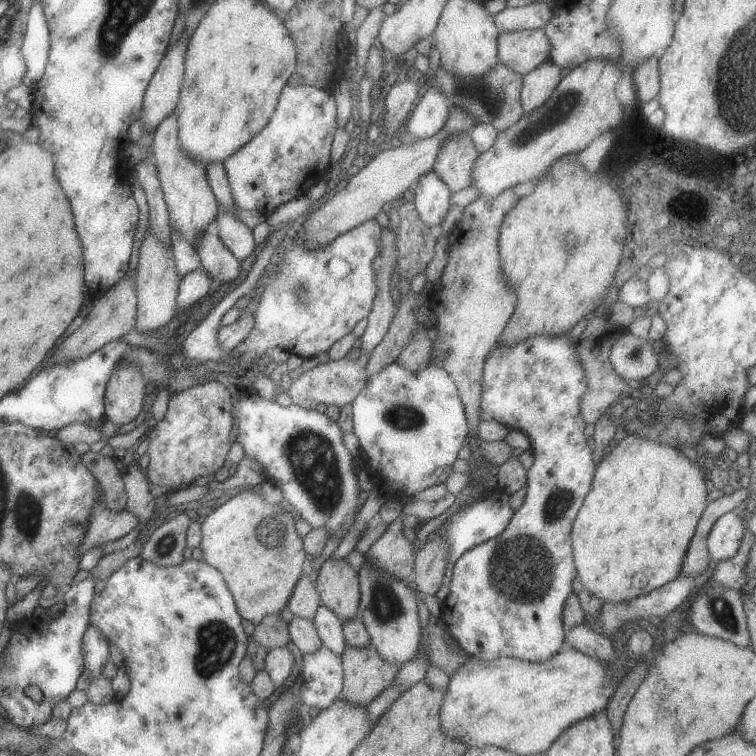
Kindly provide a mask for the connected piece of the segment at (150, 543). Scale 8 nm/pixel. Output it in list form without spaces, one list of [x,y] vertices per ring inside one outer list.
[[[184,512],[152,532],[142,545],[140,557],[160,566],[174,566],[184,561],[187,530],[195,514]]]

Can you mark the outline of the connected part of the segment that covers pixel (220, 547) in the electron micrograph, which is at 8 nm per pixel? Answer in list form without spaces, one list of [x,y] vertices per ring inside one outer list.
[[[250,488],[232,497],[210,513],[201,523],[202,549],[205,562],[217,568],[233,594],[238,612],[248,622],[259,625],[266,615],[280,613],[286,606],[300,577],[307,572],[310,557],[305,551],[303,538],[296,531],[295,518],[285,504],[270,504],[257,488]]]

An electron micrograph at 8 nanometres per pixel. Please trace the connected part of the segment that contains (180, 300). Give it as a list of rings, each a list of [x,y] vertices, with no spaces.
[[[197,268],[181,279],[179,293],[177,296],[177,311],[185,311],[200,300],[208,290],[213,290],[213,278],[206,269]]]

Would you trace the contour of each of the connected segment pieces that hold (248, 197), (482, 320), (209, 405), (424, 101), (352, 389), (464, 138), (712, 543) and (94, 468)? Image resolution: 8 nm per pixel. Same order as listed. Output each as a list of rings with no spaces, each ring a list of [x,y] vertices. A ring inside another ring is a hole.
[[[289,83],[286,84],[282,89],[281,95],[279,96],[278,104],[274,109],[272,118],[269,123],[261,128],[259,133],[250,142],[247,142],[242,146],[242,148],[236,149],[227,159],[223,160],[223,165],[225,166],[225,171],[229,180],[229,187],[231,188],[232,200],[236,208],[244,209],[247,211],[256,211],[262,214],[262,216],[267,216],[271,212],[274,212],[280,205],[290,203],[294,200],[298,200],[306,195],[306,192],[310,186],[314,186],[322,178],[326,177],[330,168],[330,149],[332,146],[332,140],[334,140],[334,134],[336,134],[337,129],[337,106],[335,103],[335,98],[328,93],[328,91],[318,89],[315,87],[314,83]]]
[[[509,188],[501,192],[496,198],[489,199],[487,196],[479,197],[464,207],[464,217],[462,218],[461,228],[454,232],[450,242],[449,266],[444,269],[440,280],[430,290],[427,300],[428,307],[432,310],[434,316],[435,329],[438,330],[436,339],[433,340],[431,350],[431,364],[435,367],[443,368],[458,386],[463,405],[465,406],[466,418],[469,426],[469,445],[471,446],[471,470],[468,474],[471,476],[470,482],[464,489],[472,490],[472,494],[462,500],[458,510],[464,510],[465,507],[471,507],[474,503],[480,502],[491,493],[491,489],[486,487],[485,482],[488,478],[496,476],[497,467],[492,467],[483,455],[481,439],[478,438],[477,430],[481,418],[481,396],[483,391],[482,366],[484,360],[491,351],[491,348],[498,342],[504,328],[507,327],[510,317],[513,315],[517,294],[515,290],[506,284],[506,275],[503,271],[501,256],[499,253],[499,232],[504,222],[506,213],[516,204],[518,196],[514,194],[517,188]]]
[[[219,381],[174,392],[169,398],[164,419],[152,422],[147,479],[154,485],[168,486],[171,492],[184,488],[200,476],[215,474],[226,462],[232,446],[233,402],[228,388]]]
[[[430,88],[420,98],[405,124],[405,132],[417,139],[434,136],[445,128],[452,104],[444,93]]]
[[[353,348],[344,358],[337,361],[328,361],[306,371],[296,379],[289,388],[288,393],[295,405],[305,409],[315,409],[318,404],[336,405],[343,407],[352,403],[367,385],[367,362],[371,353],[361,348]]]
[[[469,131],[450,135],[443,140],[433,169],[451,192],[458,192],[472,184],[472,167],[479,157]]]
[[[734,511],[724,513],[712,525],[707,538],[707,547],[713,563],[728,560],[740,548],[746,528],[742,515]]]
[[[90,450],[81,455],[84,466],[100,480],[105,505],[111,511],[127,508],[127,492],[118,466],[108,456]]]

